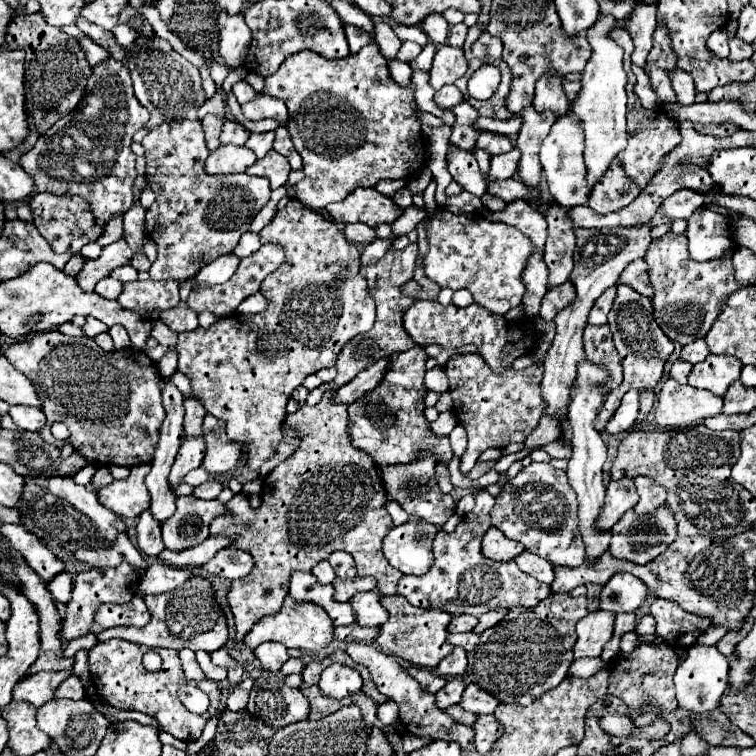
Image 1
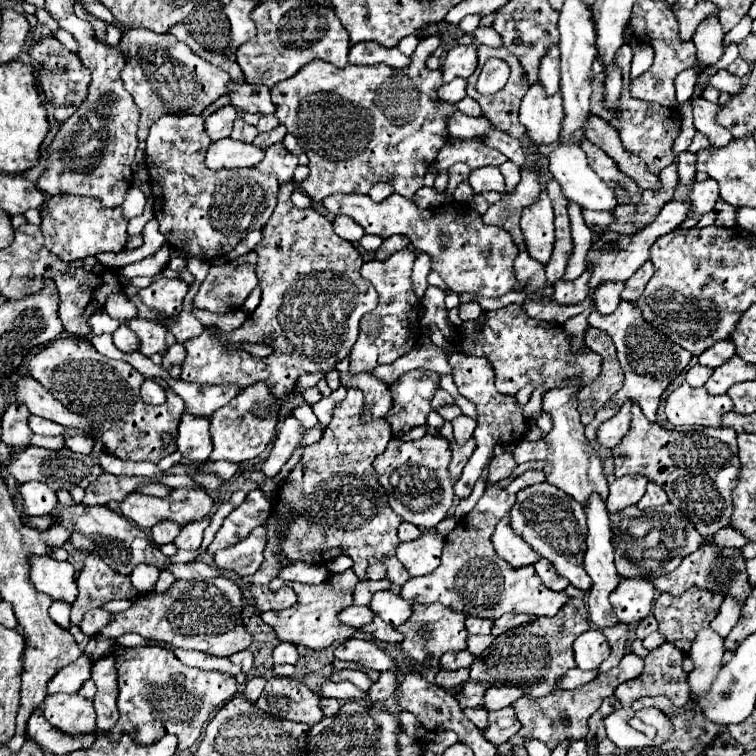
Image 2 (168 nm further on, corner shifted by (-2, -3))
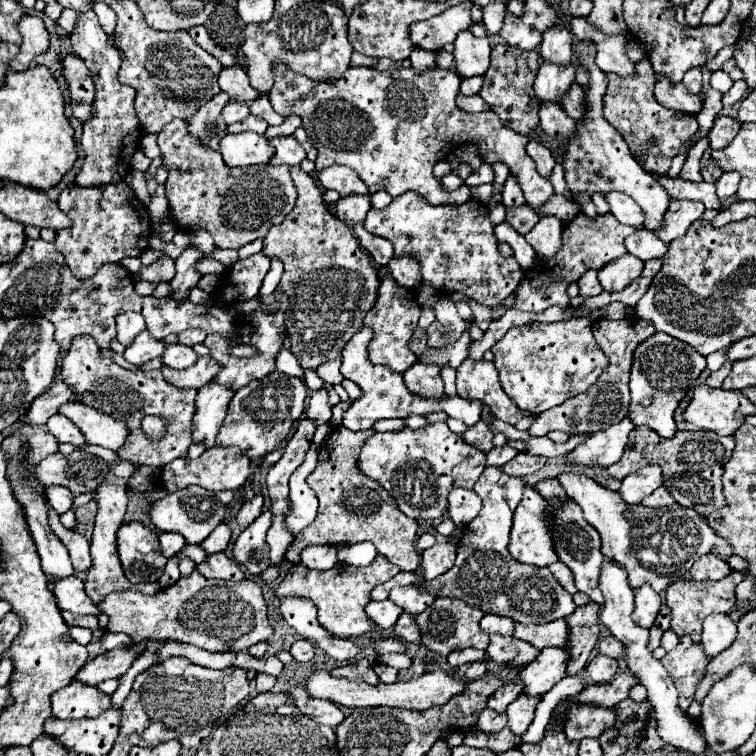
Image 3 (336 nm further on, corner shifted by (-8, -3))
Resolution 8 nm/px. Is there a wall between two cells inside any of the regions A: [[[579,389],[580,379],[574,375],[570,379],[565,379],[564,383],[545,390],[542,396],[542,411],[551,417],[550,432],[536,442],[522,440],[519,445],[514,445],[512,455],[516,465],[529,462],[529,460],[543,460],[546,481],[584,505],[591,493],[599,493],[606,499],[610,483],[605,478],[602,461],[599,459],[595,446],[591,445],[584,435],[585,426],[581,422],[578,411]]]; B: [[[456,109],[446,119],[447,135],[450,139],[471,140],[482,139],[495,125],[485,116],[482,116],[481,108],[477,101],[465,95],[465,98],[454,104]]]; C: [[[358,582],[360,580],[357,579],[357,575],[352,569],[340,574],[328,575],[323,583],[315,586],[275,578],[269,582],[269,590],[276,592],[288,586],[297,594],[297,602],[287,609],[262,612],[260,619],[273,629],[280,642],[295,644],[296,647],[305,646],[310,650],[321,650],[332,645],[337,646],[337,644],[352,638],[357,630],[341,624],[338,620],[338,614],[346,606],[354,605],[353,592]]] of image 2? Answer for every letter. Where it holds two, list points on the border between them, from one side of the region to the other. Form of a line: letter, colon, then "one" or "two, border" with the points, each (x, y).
A: one
B: two, border (456, 109), (460, 109), (469, 116), (481, 115)
C: one

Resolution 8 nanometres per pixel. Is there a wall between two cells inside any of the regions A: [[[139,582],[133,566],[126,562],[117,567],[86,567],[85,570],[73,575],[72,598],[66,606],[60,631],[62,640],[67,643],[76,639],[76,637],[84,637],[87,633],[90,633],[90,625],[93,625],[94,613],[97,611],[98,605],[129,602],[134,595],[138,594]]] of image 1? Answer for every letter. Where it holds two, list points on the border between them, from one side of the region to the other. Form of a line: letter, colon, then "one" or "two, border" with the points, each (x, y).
A: one

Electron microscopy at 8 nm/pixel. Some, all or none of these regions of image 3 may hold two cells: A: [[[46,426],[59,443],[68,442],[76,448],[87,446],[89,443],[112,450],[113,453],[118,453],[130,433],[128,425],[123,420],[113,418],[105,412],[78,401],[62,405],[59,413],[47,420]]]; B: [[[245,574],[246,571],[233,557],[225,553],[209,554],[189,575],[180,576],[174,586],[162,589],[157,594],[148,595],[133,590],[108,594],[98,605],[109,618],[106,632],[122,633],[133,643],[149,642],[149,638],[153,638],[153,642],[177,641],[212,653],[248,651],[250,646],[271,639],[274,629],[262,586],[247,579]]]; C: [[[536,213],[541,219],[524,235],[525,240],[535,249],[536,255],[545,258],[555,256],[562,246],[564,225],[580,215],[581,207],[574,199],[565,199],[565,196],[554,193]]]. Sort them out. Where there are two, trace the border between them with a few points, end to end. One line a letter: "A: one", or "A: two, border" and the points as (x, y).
A: two, border (59, 413), (70, 420), (88, 442)
B: two, border (195, 569), (210, 578), (233, 581), (246, 579)
C: two, border (540, 217), (555, 216), (564, 224)

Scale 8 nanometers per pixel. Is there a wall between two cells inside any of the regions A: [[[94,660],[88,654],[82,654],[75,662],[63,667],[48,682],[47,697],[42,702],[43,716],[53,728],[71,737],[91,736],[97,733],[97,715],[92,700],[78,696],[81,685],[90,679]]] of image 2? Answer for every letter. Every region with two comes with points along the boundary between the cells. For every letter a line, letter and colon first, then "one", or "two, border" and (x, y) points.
A: two, border (76, 693), (57, 692), (47, 695)

